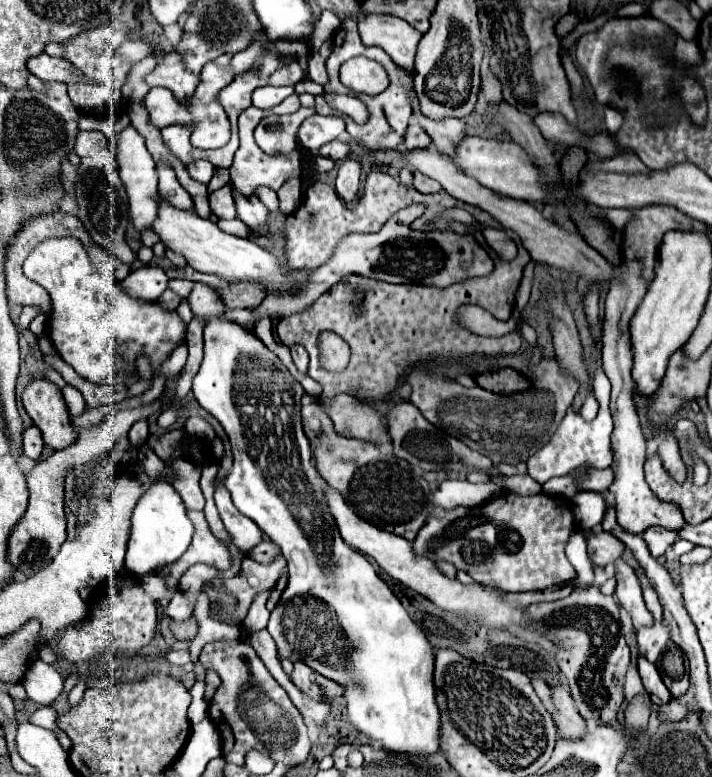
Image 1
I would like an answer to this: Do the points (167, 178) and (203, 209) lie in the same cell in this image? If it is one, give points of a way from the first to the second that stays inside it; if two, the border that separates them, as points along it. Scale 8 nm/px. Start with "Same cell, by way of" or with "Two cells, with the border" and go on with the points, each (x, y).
Two cells, with the border (174, 171), (177, 180), (180, 182), (180, 185), (192, 196), (192, 199), (194, 200), (195, 212)

